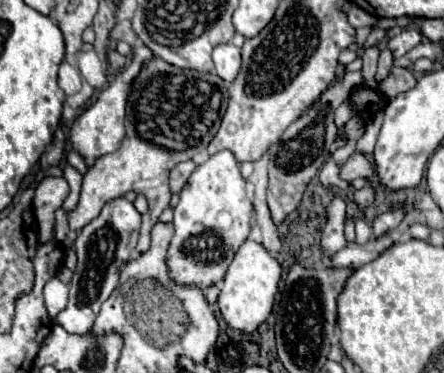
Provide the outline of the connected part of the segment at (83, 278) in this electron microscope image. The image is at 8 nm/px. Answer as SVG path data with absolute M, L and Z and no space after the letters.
M114 198L114 200L106 202L100 216L94 218L88 226L84 226L80 230L80 234L76 238L78 264L74 270L74 278L70 282L68 306L56 318L56 322L66 332L78 334L78 336L92 332L92 326L96 322L102 302L118 286L120 270L130 260L130 254L136 248L138 234L140 234L140 214L126 198Z

